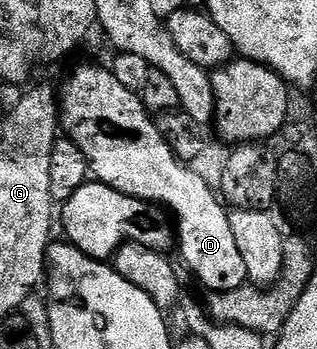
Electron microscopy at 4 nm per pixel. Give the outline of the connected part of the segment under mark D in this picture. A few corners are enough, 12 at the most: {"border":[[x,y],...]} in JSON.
{"border":[[81,65],[59,121],[90,174],[164,207],[206,290],[246,284],[214,186],[140,96]]}

